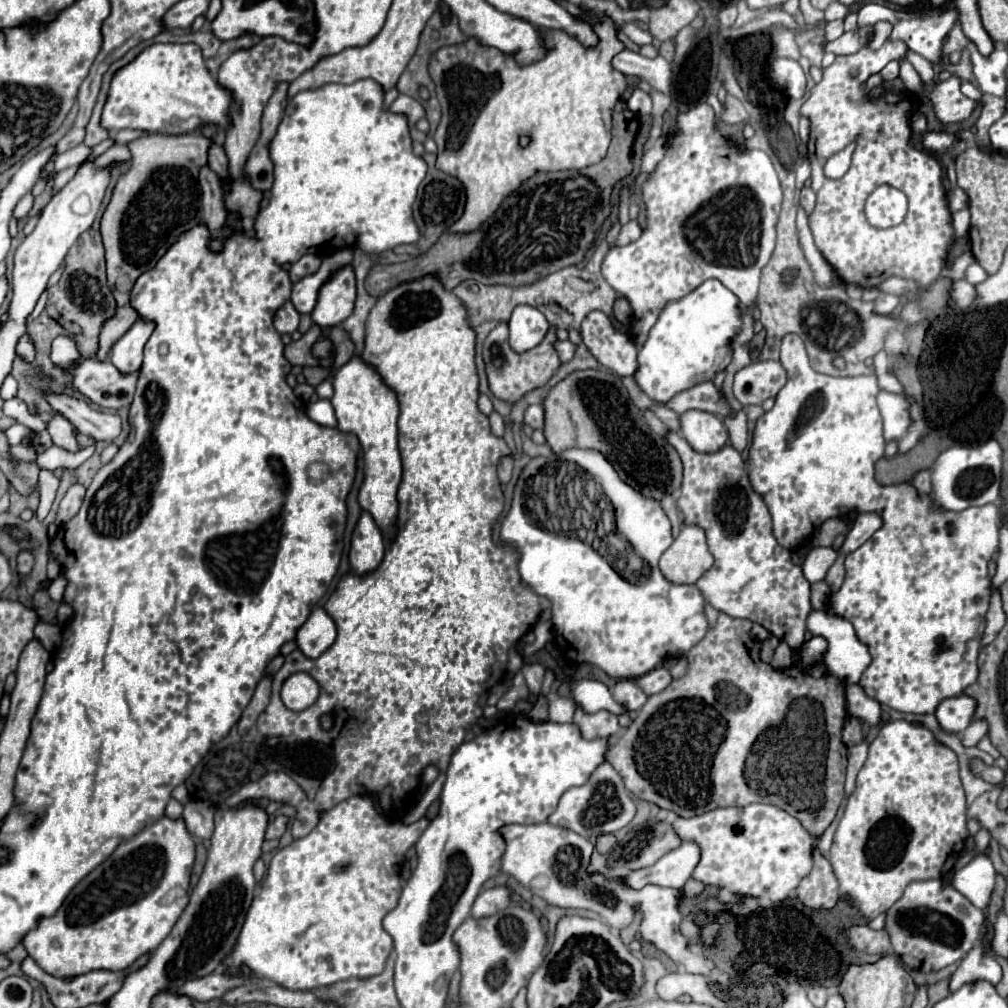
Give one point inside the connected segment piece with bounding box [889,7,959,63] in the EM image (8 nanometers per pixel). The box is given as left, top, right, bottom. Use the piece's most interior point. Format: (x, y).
(923, 35)

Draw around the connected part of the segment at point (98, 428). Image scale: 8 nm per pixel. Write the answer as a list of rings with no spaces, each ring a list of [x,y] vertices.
[[[47,395],[49,405],[65,415],[81,433],[91,435],[95,441],[115,441],[121,433],[121,419],[113,413],[101,413],[89,407],[87,401],[71,397],[71,395]]]

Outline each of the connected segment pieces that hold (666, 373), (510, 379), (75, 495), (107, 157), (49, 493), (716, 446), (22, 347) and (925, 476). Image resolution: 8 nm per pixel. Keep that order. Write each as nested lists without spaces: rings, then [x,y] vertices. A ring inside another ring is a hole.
[[[709,279],[699,289],[691,291],[687,297],[667,303],[659,321],[653,325],[647,343],[639,349],[639,373],[635,373],[635,381],[639,389],[657,403],[667,403],[677,393],[695,387],[697,383],[711,381],[717,371],[725,369],[731,361],[731,337],[735,337],[741,329],[741,313],[737,297],[717,279]]]
[[[499,323],[485,339],[483,343],[483,359],[487,365],[487,379],[489,379],[489,389],[491,393],[507,403],[517,403],[521,397],[525,397],[529,391],[545,387],[549,383],[549,379],[559,371],[561,367],[561,359],[559,353],[555,349],[555,341],[557,341],[557,333],[551,327],[549,335],[545,335],[545,339],[533,347],[531,351],[525,353],[515,353],[509,345],[509,331],[507,331],[507,323]]]
[[[81,483],[71,485],[71,487],[67,489],[65,497],[61,499],[61,505],[59,505],[59,513],[57,513],[55,523],[57,523],[57,525],[63,525],[63,523],[67,523],[71,517],[75,517],[75,513],[77,513],[79,507],[81,507],[83,497],[85,497],[85,487],[83,487]]]
[[[113,145],[111,149],[107,149],[99,159],[97,165],[103,167],[109,161],[129,161],[129,147],[127,145]]]
[[[41,469],[41,473],[39,473],[39,493],[41,493],[41,497],[39,497],[39,507],[37,507],[37,513],[35,513],[39,521],[43,521],[45,515],[49,513],[57,487],[59,487],[59,477],[55,477],[47,469]]]
[[[707,411],[683,413],[681,435],[699,453],[715,453],[729,441],[729,433],[723,419]]]
[[[27,333],[21,335],[15,351],[17,351],[17,355],[19,355],[25,363],[31,363],[31,361],[35,359],[35,345],[33,345],[33,341],[31,341],[31,337],[29,337]]]
[[[923,469],[913,477],[913,485],[919,489],[919,493],[931,491],[931,469]]]

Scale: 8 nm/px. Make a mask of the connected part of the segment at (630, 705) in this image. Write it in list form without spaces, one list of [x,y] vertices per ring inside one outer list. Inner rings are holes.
[[[623,679],[615,685],[613,689],[613,697],[617,703],[621,703],[627,711],[633,711],[633,709],[641,709],[643,703],[647,701],[647,695],[643,693],[643,689],[639,689],[633,681],[629,679]]]

